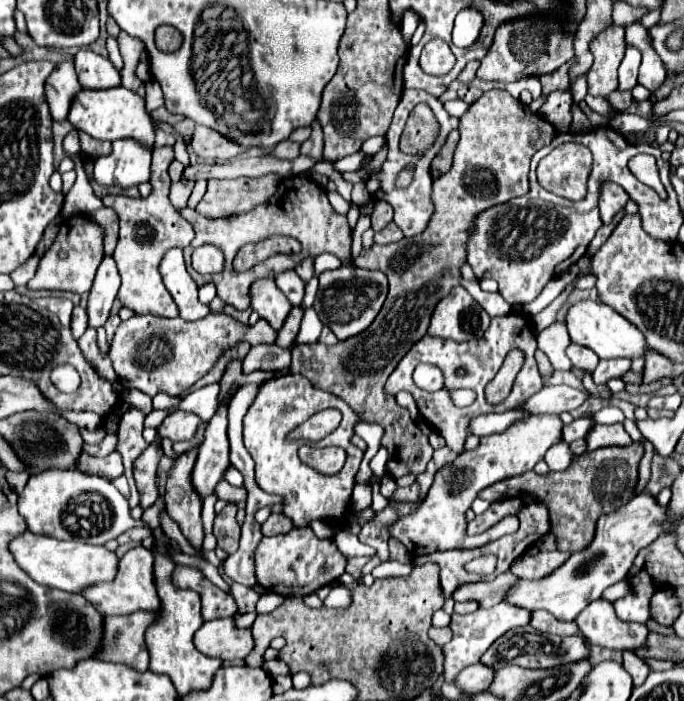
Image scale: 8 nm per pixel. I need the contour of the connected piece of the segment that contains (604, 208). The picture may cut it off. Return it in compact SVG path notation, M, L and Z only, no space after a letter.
M609 183L601 189L601 199L599 199L599 209L601 209L601 219L605 225L609 225L617 213L625 209L629 201L629 195L615 183Z

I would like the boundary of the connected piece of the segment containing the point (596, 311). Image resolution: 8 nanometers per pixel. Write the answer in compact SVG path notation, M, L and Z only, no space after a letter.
M579 301L575 303L569 313L567 313L567 327L573 343L585 345L591 351L595 351L601 359L635 359L635 357L645 357L645 351L649 349L643 333L629 323L623 315L607 307L605 303L595 303L595 301Z

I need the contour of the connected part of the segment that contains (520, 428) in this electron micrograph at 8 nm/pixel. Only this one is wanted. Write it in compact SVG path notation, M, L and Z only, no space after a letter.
M533 415L521 423L511 425L505 433L483 437L477 449L461 453L449 467L443 467L435 475L435 483L429 489L421 509L409 517L397 519L397 523L391 527L391 535L397 537L413 557L417 557L417 555L429 555L429 553L447 551L447 549L477 549L499 537L515 533L519 527L517 517L506 516L485 531L482 537L481 535L469 537L465 533L465 527L467 527L465 511L469 509L475 495L483 487L489 487L497 481L531 471L535 463L543 459L547 449L553 443L561 441L561 433L563 433L563 421L559 419L559 415Z

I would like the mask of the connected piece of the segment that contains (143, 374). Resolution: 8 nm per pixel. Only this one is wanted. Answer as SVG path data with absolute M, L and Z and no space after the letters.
M209 313L205 319L197 321L183 321L181 317L165 319L153 315L133 315L117 327L109 357L123 387L137 387L151 397L159 391L183 395L195 381L207 375L215 367L217 359L233 345L241 341L247 341L249 345L271 345L275 339L277 331L273 331L265 319L259 319L255 325L243 325L225 313Z

